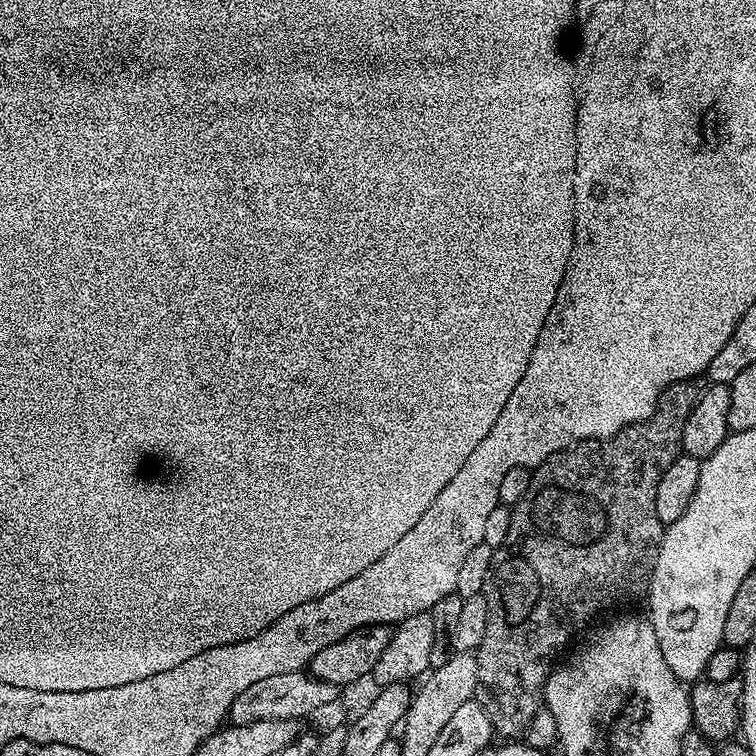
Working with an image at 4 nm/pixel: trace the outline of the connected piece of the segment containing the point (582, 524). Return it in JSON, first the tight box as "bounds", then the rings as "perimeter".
{"bounds":[474,378,702,738],"perimeter":[[[685,378],[666,386],[666,390],[662,390],[650,418],[634,422],[630,426],[618,430],[618,434],[607,436],[605,440],[581,440],[580,443],[562,448],[553,456],[549,456],[547,460],[543,460],[541,464],[535,465],[530,490],[526,490],[523,498],[511,509],[512,517],[510,518],[510,530],[506,534],[506,542],[492,553],[488,582],[482,593],[488,603],[486,638],[482,638],[480,647],[474,653],[478,662],[478,686],[476,687],[475,699],[480,701],[486,714],[490,714],[493,729],[499,735],[501,732],[504,738],[523,737],[524,731],[527,730],[534,718],[534,714],[542,711],[544,684],[554,667],[552,659],[571,642],[572,635],[579,628],[586,627],[599,612],[608,612],[611,608],[618,607],[619,604],[632,604],[635,600],[640,600],[643,596],[645,599],[649,595],[654,566],[660,553],[660,544],[666,535],[666,525],[658,518],[658,510],[654,510],[654,494],[658,494],[658,478],[662,478],[662,470],[666,470],[666,466],[670,466],[670,462],[674,462],[674,458],[681,455],[684,447],[682,430],[686,426],[686,418],[690,418],[690,410],[694,410],[702,391],[701,385],[698,386],[696,383],[695,379]]]}

